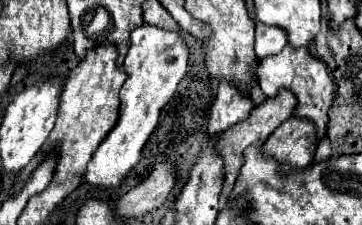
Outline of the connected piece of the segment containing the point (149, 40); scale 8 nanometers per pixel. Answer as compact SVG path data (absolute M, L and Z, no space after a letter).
M146 23L132 31L130 49L124 59L124 69L128 73L128 79L120 89L120 99L122 99L120 117L114 129L106 135L102 145L92 155L88 169L82 175L82 183L104 189L114 189L122 185L132 167L138 165L142 147L156 129L160 111L172 99L180 79L186 73L186 67L188 67L188 47L184 45L178 33L162 31Z

